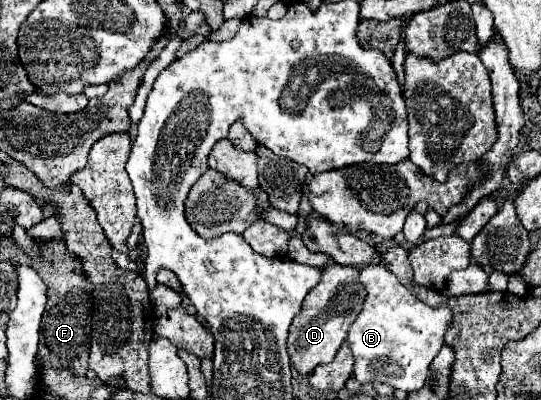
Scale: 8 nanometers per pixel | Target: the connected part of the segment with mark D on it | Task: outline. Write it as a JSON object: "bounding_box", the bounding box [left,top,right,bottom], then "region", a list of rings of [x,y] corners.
{"bounding_box":[288,264,366,376],"region":[[[328,264],[324,268],[322,280],[306,294],[306,300],[302,304],[302,312],[294,318],[290,326],[288,336],[288,354],[292,360],[292,366],[302,374],[308,376],[318,364],[330,362],[342,342],[348,336],[350,324],[356,320],[362,302],[366,298],[366,290],[358,282],[358,268],[352,266],[338,266]]]}

